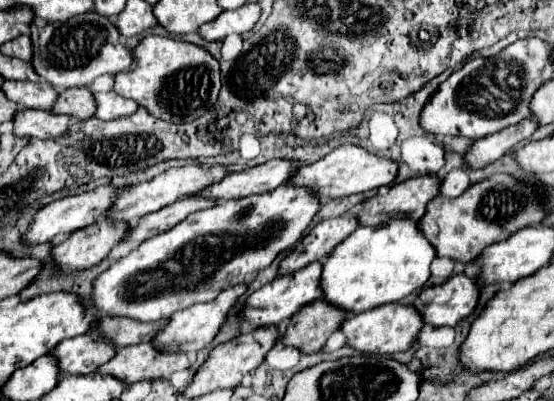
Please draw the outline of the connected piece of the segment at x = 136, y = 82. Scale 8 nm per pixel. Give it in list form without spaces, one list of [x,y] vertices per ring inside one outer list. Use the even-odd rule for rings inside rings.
[[[146,36],[136,48],[134,48],[134,64],[126,70],[114,76],[114,90],[124,96],[124,98],[134,98],[140,106],[146,106],[150,114],[156,118],[162,118],[172,124],[184,124],[184,122],[194,122],[198,120],[206,110],[210,110],[220,92],[220,64],[218,60],[202,46],[184,42],[184,40],[174,40],[174,38],[164,38],[164,36]]]

